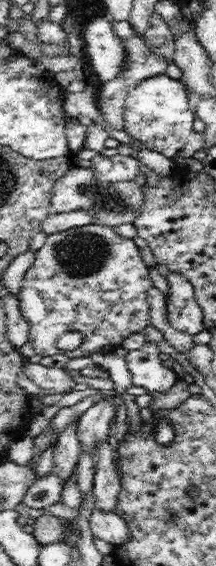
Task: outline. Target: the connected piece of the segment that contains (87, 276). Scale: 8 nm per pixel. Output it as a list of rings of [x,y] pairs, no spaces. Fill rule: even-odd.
[[[88,224],[80,227],[70,228],[62,233],[56,232],[54,235],[49,235],[46,238],[44,245],[35,252],[34,261],[32,265],[26,269],[26,273],[20,281],[20,291],[17,296],[19,297],[20,311],[22,317],[29,323],[29,344],[41,358],[47,355],[56,355],[56,353],[62,353],[64,357],[68,359],[74,359],[74,357],[93,357],[95,353],[98,353],[100,349],[106,346],[120,346],[124,340],[128,337],[132,337],[135,333],[142,333],[146,327],[151,324],[150,306],[147,300],[147,293],[150,287],[153,286],[152,279],[150,278],[150,267],[145,264],[140,256],[140,248],[136,245],[133,239],[126,239],[122,237],[113,227],[106,226],[104,224]],[[65,331],[80,331],[84,336],[84,343],[76,349],[76,351],[60,351],[56,347],[56,341],[58,337]]]

